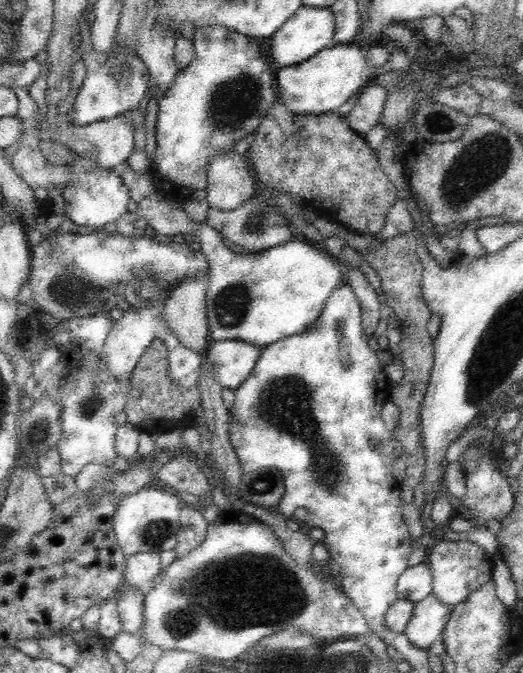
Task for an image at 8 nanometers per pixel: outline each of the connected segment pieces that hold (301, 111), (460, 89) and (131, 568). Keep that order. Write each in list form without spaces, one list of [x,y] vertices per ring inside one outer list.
[[[332,44],[331,46],[324,48],[319,51],[315,56],[304,60],[301,64],[287,66],[286,68],[280,68],[280,72],[276,74],[277,80],[277,98],[288,107],[288,110],[292,112],[292,115],[322,115],[324,113],[338,112],[341,104],[344,104],[358,88],[363,88],[364,85],[368,84],[367,79],[373,74],[367,73],[367,61],[366,61],[366,46],[350,46],[350,44]]]
[[[468,83],[442,88],[432,97],[433,101],[457,108],[470,118],[479,113],[482,99],[482,95],[478,94]]]
[[[139,552],[129,556],[125,562],[124,584],[132,587],[147,588],[161,572],[159,552]]]

